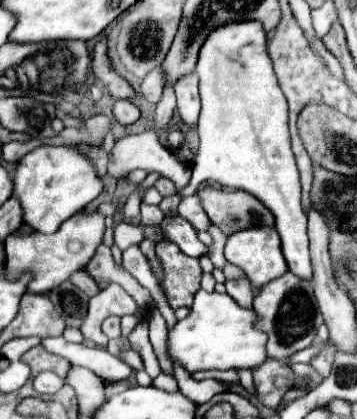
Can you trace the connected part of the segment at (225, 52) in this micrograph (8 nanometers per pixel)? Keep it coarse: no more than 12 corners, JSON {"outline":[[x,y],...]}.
{"outline":[[229,23],[199,53],[191,179],[275,215],[311,279],[287,99],[263,27]]}

